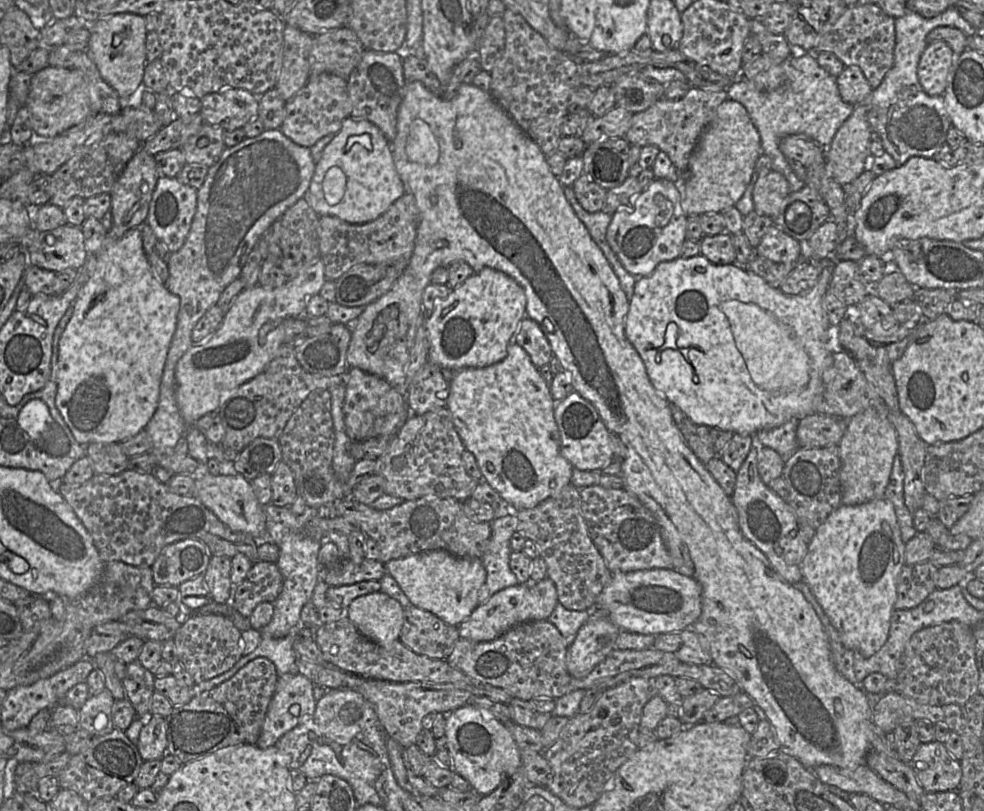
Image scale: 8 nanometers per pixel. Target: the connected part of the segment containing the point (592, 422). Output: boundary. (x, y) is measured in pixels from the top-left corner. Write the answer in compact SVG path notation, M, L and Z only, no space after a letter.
M573 391L555 406L555 421L560 433L561 454L579 470L602 471L614 457L609 431L595 406Z

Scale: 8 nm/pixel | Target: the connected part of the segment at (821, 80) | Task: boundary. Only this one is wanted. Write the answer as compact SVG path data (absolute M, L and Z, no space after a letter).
M795 52L782 63L785 81L783 85L773 91L760 91L752 80L742 78L733 79L727 88L728 99L740 102L747 110L754 126L761 137L761 146L764 154L770 157L772 169L780 172L787 179L791 192L801 190L806 184L793 172L790 161L784 156L779 148L781 139L787 135L807 136L821 147L827 148L842 126L853 113L855 106L842 100L836 83L836 77L828 74L817 62L814 52Z

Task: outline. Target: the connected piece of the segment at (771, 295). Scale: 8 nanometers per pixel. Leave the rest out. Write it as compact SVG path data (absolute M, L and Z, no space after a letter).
M835 251L822 260L822 271L815 286L807 293L786 295L780 288L771 287L758 274L744 265L718 265L699 254L690 258L680 256L674 260L660 262L649 276L636 277L635 289L629 300L629 311L625 320L625 335L641 357L654 388L670 404L679 407L695 424L729 430L742 435L753 435L759 430L779 427L791 419L800 420L813 413L813 402L823 391L824 372L833 364L833 353L826 348L827 332L831 326L823 310L823 298L836 265Z

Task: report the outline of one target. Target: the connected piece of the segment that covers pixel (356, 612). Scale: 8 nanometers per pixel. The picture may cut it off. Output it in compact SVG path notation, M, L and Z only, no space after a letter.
M383 592L354 599L346 616L362 635L381 646L390 646L400 639L404 608Z

